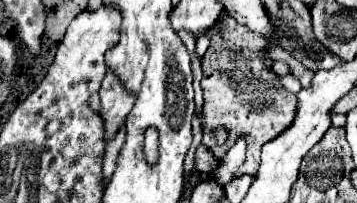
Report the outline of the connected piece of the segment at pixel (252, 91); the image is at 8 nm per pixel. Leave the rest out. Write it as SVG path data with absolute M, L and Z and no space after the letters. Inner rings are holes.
M226 17L220 23L220 31L204 31L210 37L210 47L202 57L202 91L204 91L204 137L202 145L212 151L218 163L224 161L228 149L238 137L246 137L246 161L236 171L236 177L256 177L260 165L260 149L268 139L274 139L278 127L290 127L296 115L296 95L286 91L280 77L266 65L268 41L248 27L238 25L236 19ZM222 125L230 131L226 145L218 147L214 141L214 129Z

